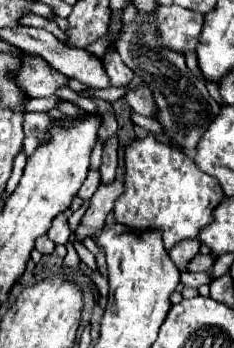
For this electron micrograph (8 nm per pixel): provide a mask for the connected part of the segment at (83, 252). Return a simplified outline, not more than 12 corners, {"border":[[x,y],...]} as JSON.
{"border":[[74,242],[74,248],[84,264],[90,270],[96,270],[94,254],[80,242]]}

